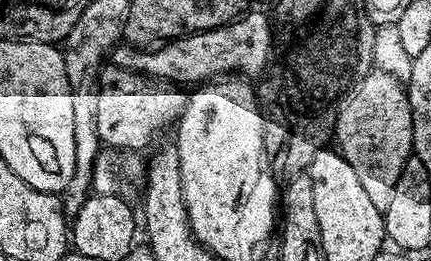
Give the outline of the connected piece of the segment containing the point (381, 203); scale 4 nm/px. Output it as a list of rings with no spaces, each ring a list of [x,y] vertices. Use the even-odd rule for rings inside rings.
[[[372,70],[371,74],[355,84],[338,104],[333,139],[336,144],[339,142],[337,151],[353,167],[370,200],[381,212],[387,211],[393,201],[393,189],[397,189],[397,181],[401,177],[401,169],[405,169],[405,161],[413,155],[413,117],[406,86],[389,73]]]

